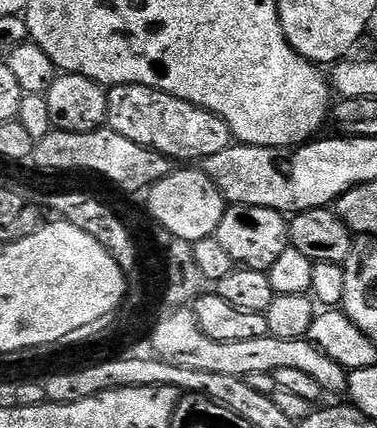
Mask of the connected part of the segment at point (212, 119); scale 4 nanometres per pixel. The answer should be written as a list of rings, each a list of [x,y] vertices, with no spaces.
[[[112,86],[106,95],[109,129],[149,150],[163,154],[165,158],[195,158],[201,160],[224,152],[232,144],[228,124],[218,114],[180,100],[171,94],[147,86]]]

